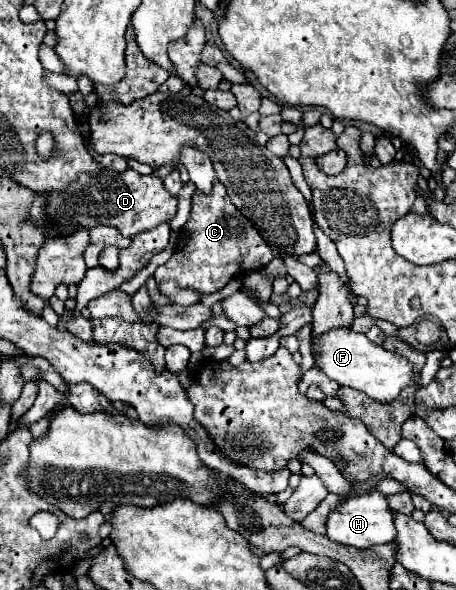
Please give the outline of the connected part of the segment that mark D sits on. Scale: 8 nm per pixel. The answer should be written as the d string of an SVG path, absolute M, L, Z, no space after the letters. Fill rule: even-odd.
M131 168L125 172L103 170L97 176L79 176L77 184L73 184L69 192L51 192L47 196L51 204L49 212L53 212L53 216L57 216L57 224L61 224L59 230L47 232L47 236L59 236L59 232L71 230L75 224L89 224L91 228L107 224L115 226L123 236L135 236L141 230L169 222L175 216L179 204L179 198L165 190L161 178L143 176Z

